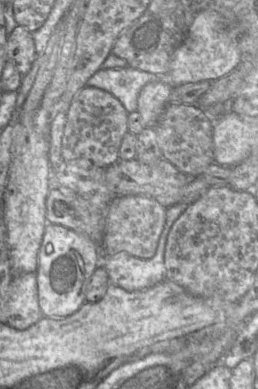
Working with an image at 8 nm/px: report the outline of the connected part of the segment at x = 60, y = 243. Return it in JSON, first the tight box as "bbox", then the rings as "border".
{"bbox":[36,225,99,318],"border":[[[46,225],[36,271],[39,306],[45,317],[66,318],[87,302],[88,285],[99,267],[99,250],[99,245],[81,233],[62,225]]]}

